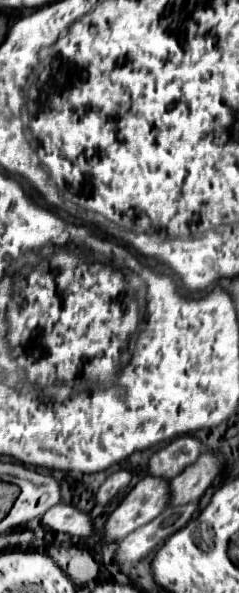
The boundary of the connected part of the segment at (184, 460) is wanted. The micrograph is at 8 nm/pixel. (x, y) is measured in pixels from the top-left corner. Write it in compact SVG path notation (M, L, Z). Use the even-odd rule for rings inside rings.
M179 436L165 446L161 446L149 460L149 474L163 476L167 480L175 478L183 466L195 462L199 452L203 452L205 444L195 436Z

